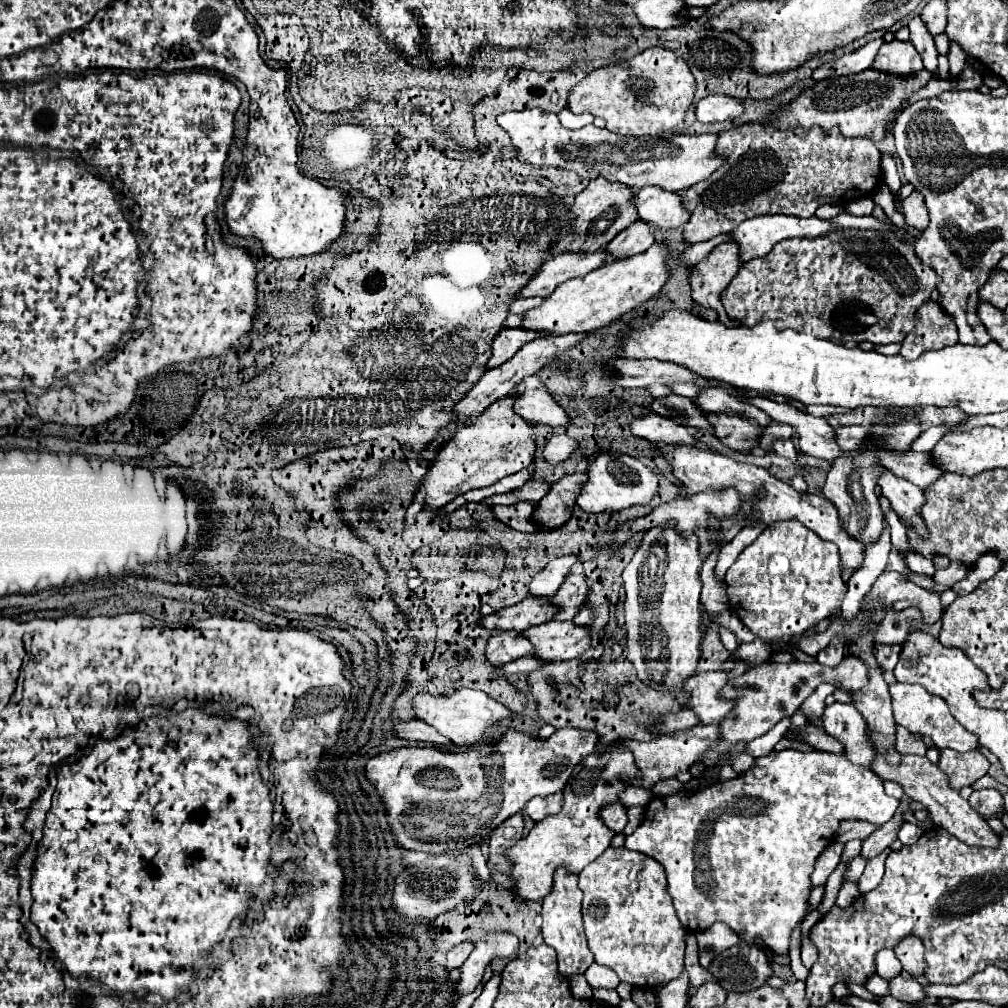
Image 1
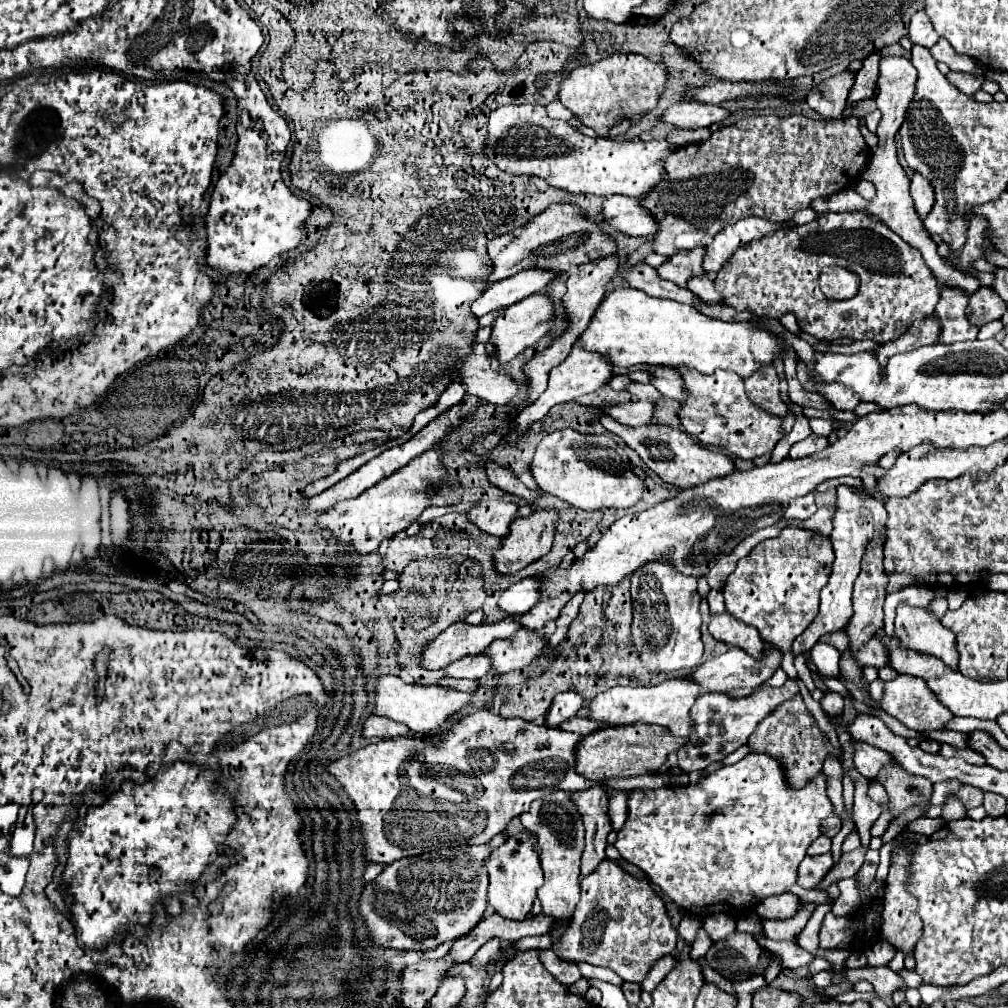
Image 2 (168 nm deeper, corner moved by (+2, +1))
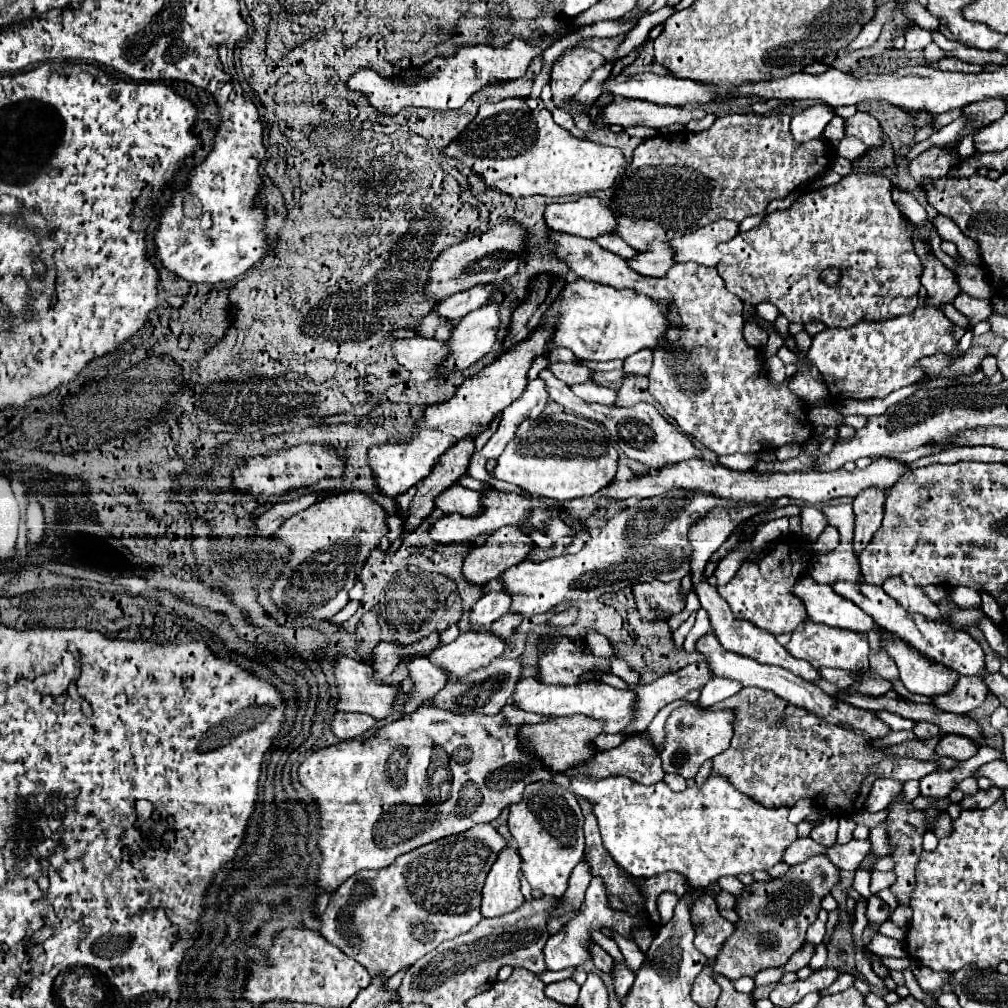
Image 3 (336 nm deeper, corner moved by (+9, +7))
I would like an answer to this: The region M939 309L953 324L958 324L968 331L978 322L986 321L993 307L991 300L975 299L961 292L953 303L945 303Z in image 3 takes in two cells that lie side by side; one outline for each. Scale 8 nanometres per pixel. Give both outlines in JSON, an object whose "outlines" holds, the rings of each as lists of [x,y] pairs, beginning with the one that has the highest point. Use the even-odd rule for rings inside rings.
{"outlines":[[[[961,292],[961,294],[954,299],[953,306],[960,314],[968,318],[971,327],[978,324],[978,322],[986,321],[993,310],[991,300],[975,299],[964,292]]],[[[945,303],[944,305],[941,305],[939,309],[945,314],[946,318],[953,322],[953,324],[958,324],[958,326],[966,328],[966,331],[972,328],[968,322],[968,318],[963,314],[960,314],[960,312],[954,308],[953,303]]]]}

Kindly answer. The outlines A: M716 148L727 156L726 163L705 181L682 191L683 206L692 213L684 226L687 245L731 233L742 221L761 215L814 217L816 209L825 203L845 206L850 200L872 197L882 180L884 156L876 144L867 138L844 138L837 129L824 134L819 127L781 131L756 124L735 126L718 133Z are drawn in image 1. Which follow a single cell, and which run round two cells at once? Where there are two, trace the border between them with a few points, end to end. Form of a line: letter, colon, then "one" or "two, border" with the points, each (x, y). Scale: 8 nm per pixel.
A: one

